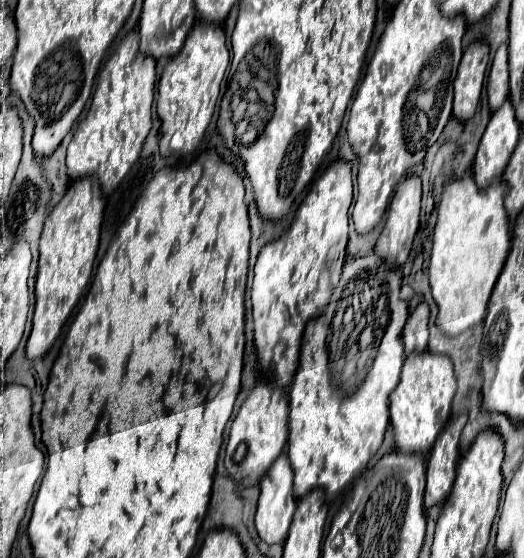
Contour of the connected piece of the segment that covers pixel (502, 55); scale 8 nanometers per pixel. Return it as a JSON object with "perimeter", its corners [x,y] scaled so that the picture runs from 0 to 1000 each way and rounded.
{"perimeter":[[[954,81],[947,102],[939,109],[935,138],[931,138],[931,185],[935,195],[947,199],[969,177],[969,81]]]}

